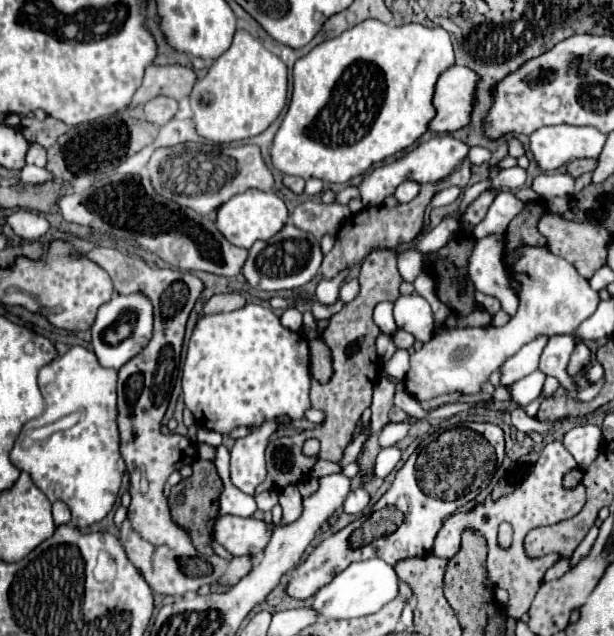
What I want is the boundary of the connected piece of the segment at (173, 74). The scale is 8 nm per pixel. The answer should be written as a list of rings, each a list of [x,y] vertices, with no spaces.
[[[152,65],[152,73],[148,73],[148,85],[142,85],[142,91],[136,93],[136,103],[146,103],[158,95],[166,95],[172,99],[188,97],[196,83],[196,75],[192,69],[174,65],[174,67],[156,67]]]

